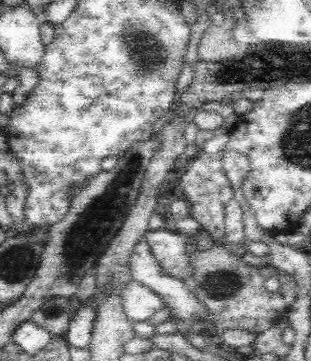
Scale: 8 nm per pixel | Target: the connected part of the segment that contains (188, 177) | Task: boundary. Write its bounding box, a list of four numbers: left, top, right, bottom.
[176,148,235,243]

